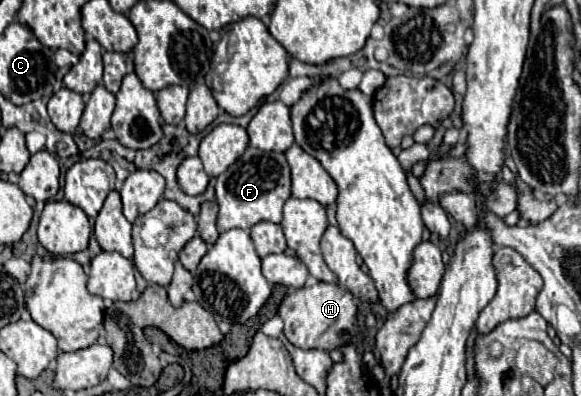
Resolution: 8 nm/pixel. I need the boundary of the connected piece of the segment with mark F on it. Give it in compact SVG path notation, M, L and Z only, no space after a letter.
M247 147L245 153L225 173L217 177L215 197L219 205L219 215L217 215L219 231L227 231L235 227L251 229L261 219L279 223L283 205L291 197L291 173L285 155Z

